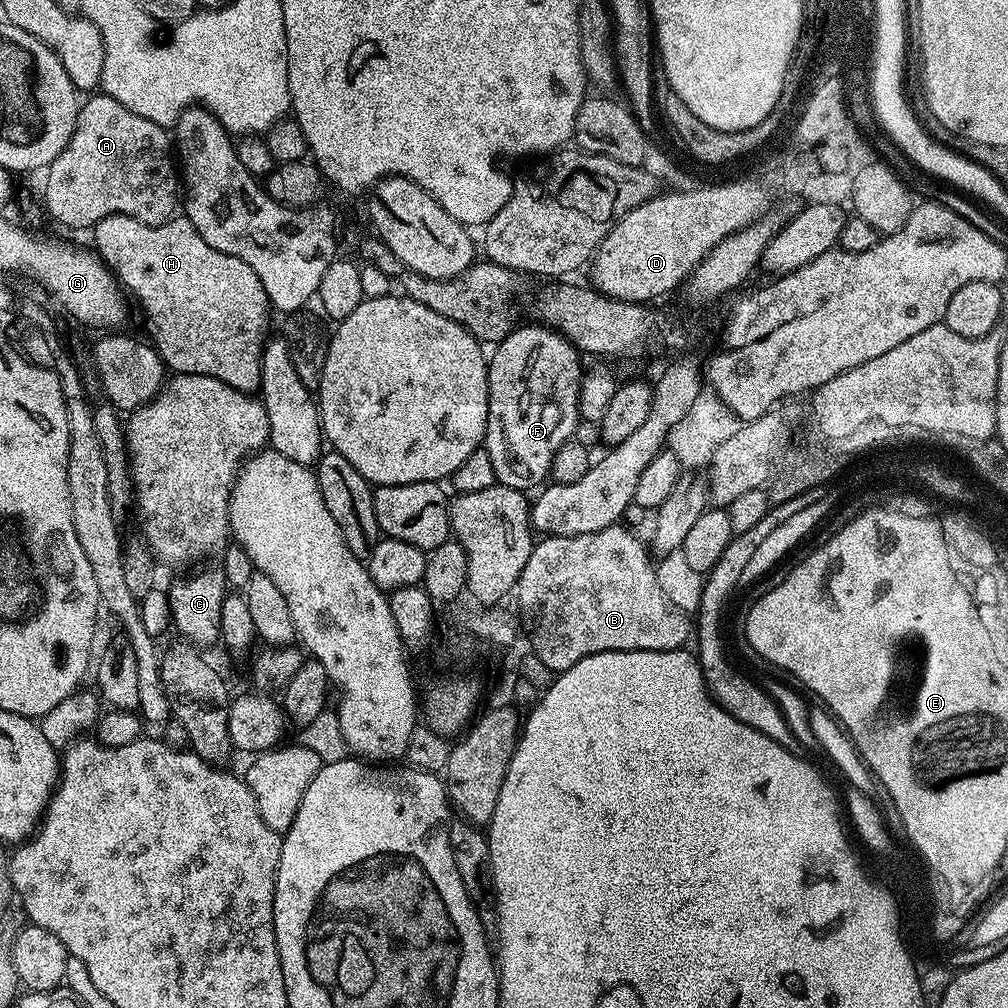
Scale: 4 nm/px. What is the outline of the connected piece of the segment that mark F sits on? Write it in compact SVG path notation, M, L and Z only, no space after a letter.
M544 324L538 326L518 326L512 330L504 340L495 345L488 358L488 404L487 404L487 426L484 435L483 447L490 456L490 462L493 463L493 469L497 483L502 484L510 489L518 489L528 492L537 489L551 473L553 464L553 454L563 446L566 441L570 440L579 424L580 413L580 381L583 377L584 368L580 366L578 358L580 358L579 349L573 347L571 343L556 329L552 329Z

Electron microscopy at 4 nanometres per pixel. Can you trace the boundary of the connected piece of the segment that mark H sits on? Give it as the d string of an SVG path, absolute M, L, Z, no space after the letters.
M110 214L99 220L94 235L96 255L127 289L131 299L140 300L148 332L152 335L151 343L164 360L165 369L176 374L218 378L218 382L226 382L226 386L239 392L252 394L259 389L260 363L269 335L270 305L258 274L246 262L212 249L187 218L173 218L165 224L143 224L126 214Z

